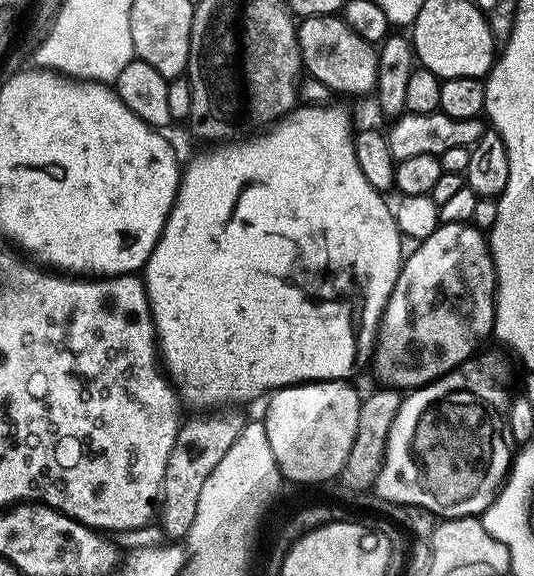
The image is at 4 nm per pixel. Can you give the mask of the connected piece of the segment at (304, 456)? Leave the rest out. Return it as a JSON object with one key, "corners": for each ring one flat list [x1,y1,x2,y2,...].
{"corners":[[312,381,301,385,287,385,269,394,266,405,266,434,272,447,272,455,278,464,278,472,287,482,303,481,310,485,313,481,328,481,336,477,346,466,348,451,356,439,356,423,360,419,360,393,341,381]]}

